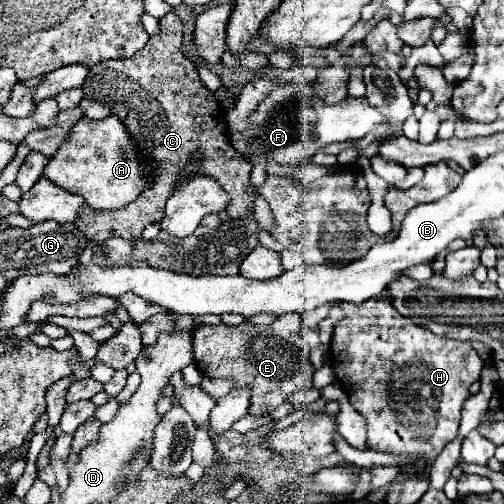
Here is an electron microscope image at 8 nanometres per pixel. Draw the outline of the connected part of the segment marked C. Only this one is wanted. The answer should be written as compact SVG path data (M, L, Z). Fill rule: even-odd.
M166 13L160 19L160 31L148 39L148 43L144 45L144 49L140 49L136 55L132 57L124 57L124 59L108 59L104 63L98 63L96 67L90 69L88 79L84 81L82 87L84 95L88 99L94 99L102 105L110 105L116 115L124 121L126 129L130 131L132 139L136 141L136 145L140 147L142 153L148 153L150 157L154 157L152 165L156 167L156 173L152 177L152 185L150 189L146 189L134 203L130 203L128 207L116 209L116 211L92 211L88 205L80 207L80 217L76 219L76 227L92 241L102 243L108 237L140 237L144 227L154 223L154 221L162 221L164 217L164 203L168 199L168 195L172 195L172 191L176 191L176 187L180 183L176 183L178 173L192 161L192 153L198 149L202 153L202 175L212 175L216 181L220 181L220 185L228 191L230 195L230 205L228 205L228 215L230 217L242 217L252 213L254 209L254 195L258 193L252 185L250 185L250 163L240 157L234 147L228 141L226 135L226 119L224 119L224 109L220 107L220 103L216 101L214 93L208 91L196 71L196 65L184 57L182 53L182 21L174 15L174 13Z

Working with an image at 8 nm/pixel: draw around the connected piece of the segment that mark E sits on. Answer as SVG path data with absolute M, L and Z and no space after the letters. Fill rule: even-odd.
M288 313L288 315L280 315L268 327L252 325L248 321L244 321L242 325L236 325L236 327L228 327L224 323L220 323L220 325L198 325L194 329L194 341L192 341L194 363L196 363L198 371L204 373L210 379L232 379L234 387L248 387L252 391L252 397L254 397L254 401L248 407L250 415L272 413L290 395L294 395L298 391L312 389L314 367L312 367L312 361L310 361L310 349L298 333L300 323L302 323L302 317L298 313Z

